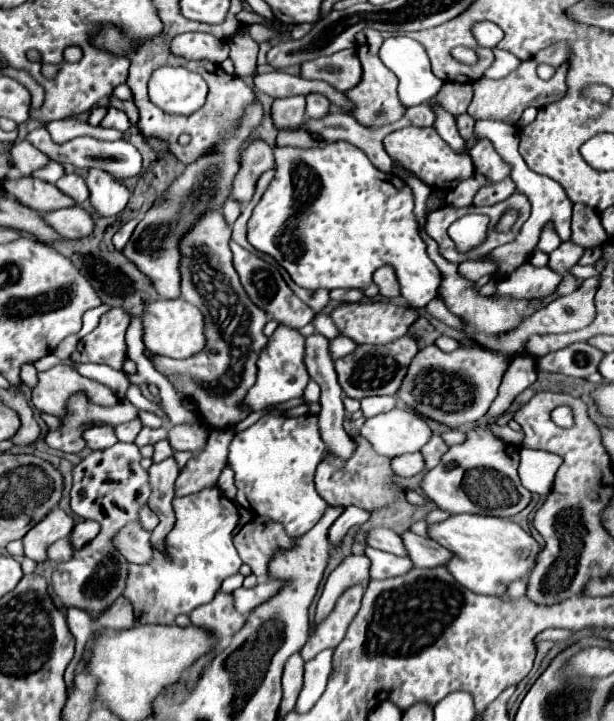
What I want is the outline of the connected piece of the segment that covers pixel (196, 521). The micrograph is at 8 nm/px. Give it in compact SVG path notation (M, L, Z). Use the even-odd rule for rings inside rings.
M219 488L175 498L173 508L177 522L165 538L165 550L153 548L149 564L129 564L123 596L133 604L137 624L173 624L179 614L191 614L213 600L221 582L243 564L231 536L239 524L239 510Z

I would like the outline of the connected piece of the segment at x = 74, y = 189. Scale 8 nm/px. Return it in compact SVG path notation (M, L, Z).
M65 174L63 178L59 178L55 182L55 186L65 192L65 196L69 196L71 200L77 200L77 206L81 206L87 198L89 198L89 190L87 190L87 184L81 176L75 176L75 174Z

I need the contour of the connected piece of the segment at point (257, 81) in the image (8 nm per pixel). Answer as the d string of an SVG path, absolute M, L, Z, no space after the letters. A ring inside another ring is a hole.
M269 72L269 74L257 74L253 78L253 84L259 92L269 94L271 98L285 98L285 96L295 96L295 94L311 94L311 92L319 92L325 94L333 104L345 108L345 112L351 112L353 106L349 106L345 94L333 90L327 82L321 80L303 80L297 76L291 76L287 72Z

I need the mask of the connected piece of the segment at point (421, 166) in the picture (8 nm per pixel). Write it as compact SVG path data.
M401 128L391 132L385 140L385 152L395 158L395 162L399 162L407 169L411 170L419 180L423 180L427 186L431 186L433 190L453 190L461 180L467 180L469 176L473 176L475 168L473 162L469 158L469 154L465 152L457 152L453 148L449 148L449 144L445 144L445 140L441 140L441 136L437 136L435 128Z

